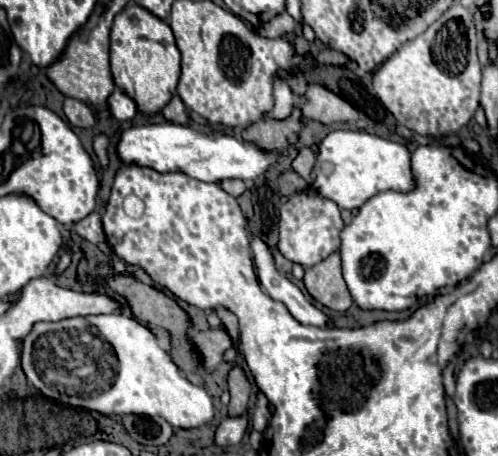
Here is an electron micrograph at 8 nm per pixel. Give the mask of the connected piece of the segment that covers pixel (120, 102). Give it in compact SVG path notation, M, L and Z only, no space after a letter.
M114 90L114 94L108 98L110 104L110 114L118 120L130 120L138 114L136 102L122 90Z

